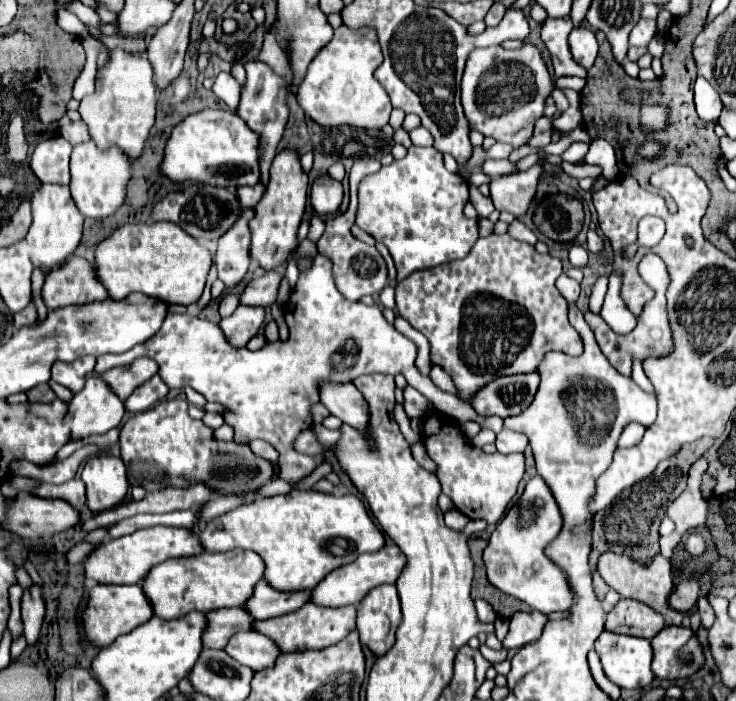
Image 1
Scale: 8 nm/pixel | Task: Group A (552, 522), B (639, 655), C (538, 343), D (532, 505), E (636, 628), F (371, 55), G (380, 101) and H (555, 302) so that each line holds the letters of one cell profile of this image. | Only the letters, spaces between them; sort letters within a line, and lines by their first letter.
A D
B
C H
E
F G

